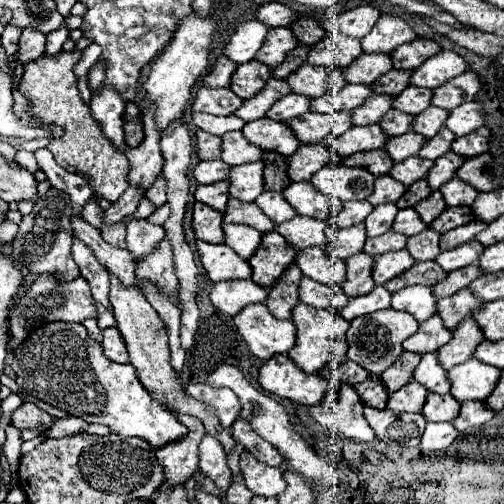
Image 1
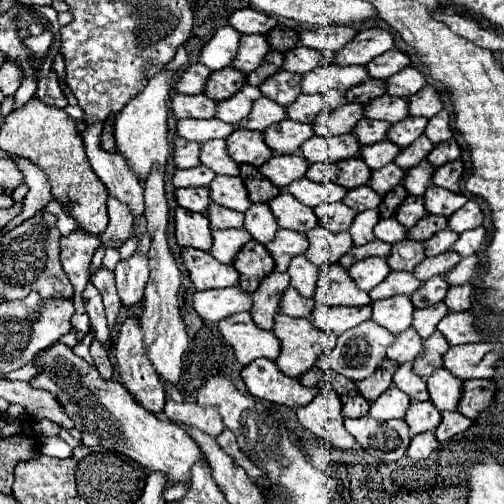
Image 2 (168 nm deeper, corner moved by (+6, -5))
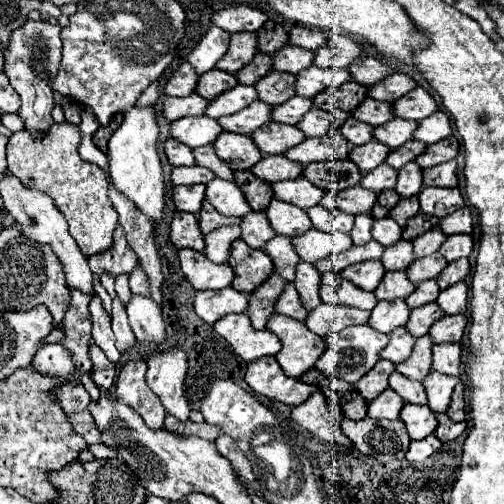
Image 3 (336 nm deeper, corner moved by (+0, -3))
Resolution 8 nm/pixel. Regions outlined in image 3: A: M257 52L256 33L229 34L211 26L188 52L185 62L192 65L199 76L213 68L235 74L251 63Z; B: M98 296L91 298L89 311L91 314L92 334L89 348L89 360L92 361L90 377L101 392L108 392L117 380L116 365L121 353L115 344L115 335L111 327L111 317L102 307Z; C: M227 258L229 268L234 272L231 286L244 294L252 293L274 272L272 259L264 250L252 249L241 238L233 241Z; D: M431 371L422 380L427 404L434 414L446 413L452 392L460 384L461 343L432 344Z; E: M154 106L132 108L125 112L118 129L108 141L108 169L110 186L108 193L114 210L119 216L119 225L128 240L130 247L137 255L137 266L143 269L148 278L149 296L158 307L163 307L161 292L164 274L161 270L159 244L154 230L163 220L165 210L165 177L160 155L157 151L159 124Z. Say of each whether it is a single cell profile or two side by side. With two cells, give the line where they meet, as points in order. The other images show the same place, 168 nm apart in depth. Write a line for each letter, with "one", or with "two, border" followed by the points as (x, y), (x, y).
A: two, border (230, 34), (227, 49), (217, 61), (215, 67)
B: two, border (91, 344), (93, 343), (115, 366)
C: one
D: two, border (431, 371), (435, 370), (458, 377)
E: two, border (110, 185), (125, 196), (156, 225)

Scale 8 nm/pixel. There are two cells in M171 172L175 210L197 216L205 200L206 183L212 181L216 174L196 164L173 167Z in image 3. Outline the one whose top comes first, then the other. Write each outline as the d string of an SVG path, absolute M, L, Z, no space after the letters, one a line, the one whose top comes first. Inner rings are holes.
M196 164L192 166L173 167L170 179L172 186L189 186L209 183L216 177L211 169L205 169Z
M206 185L173 186L172 196L175 210L197 216L205 200Z

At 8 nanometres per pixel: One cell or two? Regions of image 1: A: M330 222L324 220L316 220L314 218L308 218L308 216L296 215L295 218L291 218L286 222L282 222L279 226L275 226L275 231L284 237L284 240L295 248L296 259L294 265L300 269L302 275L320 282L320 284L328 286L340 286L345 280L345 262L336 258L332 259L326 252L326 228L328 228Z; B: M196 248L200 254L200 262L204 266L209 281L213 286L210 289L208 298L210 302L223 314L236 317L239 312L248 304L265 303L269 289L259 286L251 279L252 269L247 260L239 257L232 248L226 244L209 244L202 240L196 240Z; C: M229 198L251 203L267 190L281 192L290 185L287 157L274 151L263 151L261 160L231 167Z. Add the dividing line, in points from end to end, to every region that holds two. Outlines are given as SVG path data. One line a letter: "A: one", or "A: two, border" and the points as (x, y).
A: two, border (324, 247), (309, 246), (297, 251)
B: two, border (250, 279), (237, 278), (213, 283)
C: two, border (261, 160), (263, 164), (263, 187), (265, 190)

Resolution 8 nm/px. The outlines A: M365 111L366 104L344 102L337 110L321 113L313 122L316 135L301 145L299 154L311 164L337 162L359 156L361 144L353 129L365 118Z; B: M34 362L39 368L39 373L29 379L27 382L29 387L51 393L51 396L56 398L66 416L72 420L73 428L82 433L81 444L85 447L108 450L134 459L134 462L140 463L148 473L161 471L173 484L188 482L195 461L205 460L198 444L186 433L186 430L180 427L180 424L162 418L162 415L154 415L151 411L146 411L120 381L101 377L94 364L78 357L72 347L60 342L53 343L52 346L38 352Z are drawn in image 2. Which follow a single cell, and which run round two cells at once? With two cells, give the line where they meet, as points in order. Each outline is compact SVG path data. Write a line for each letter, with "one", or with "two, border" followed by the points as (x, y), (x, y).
A: two, border (352, 132), (332, 136), (316, 135)
B: one

